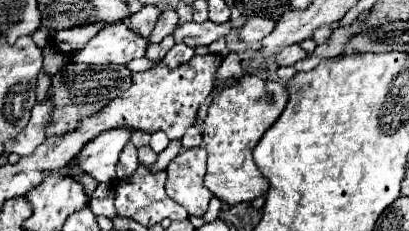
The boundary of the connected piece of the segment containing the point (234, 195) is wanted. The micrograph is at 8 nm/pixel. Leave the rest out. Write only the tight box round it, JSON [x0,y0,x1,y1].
[203,53,289,205]

